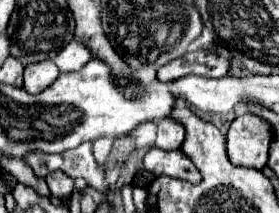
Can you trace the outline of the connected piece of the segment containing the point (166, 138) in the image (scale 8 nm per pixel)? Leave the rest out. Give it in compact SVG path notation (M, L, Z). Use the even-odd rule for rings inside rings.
M159 120L157 122L157 142L155 146L161 150L179 150L185 138L185 130L179 122L173 120Z

